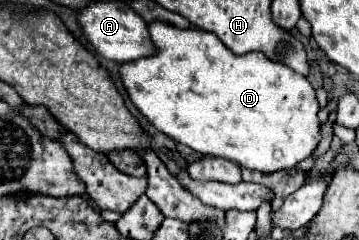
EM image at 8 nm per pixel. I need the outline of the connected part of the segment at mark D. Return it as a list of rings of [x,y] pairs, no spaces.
[[[154,20],[148,24],[148,32],[154,44],[154,54],[120,64],[118,72],[132,104],[160,132],[200,154],[222,156],[258,172],[290,170],[312,154],[320,142],[320,122],[316,118],[320,106],[306,76],[280,62],[268,60],[258,52],[236,56],[222,46],[222,40],[216,34],[204,30],[182,30],[168,22]]]

